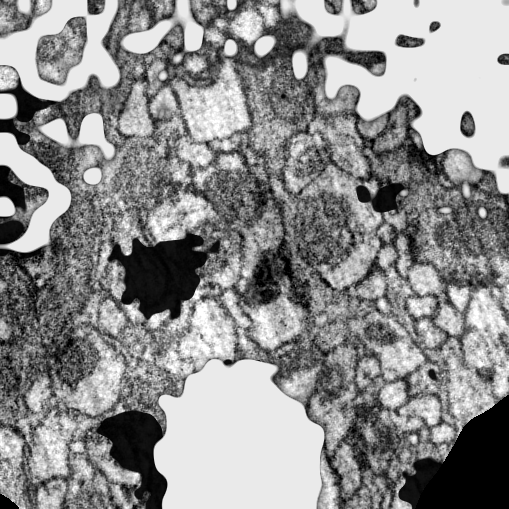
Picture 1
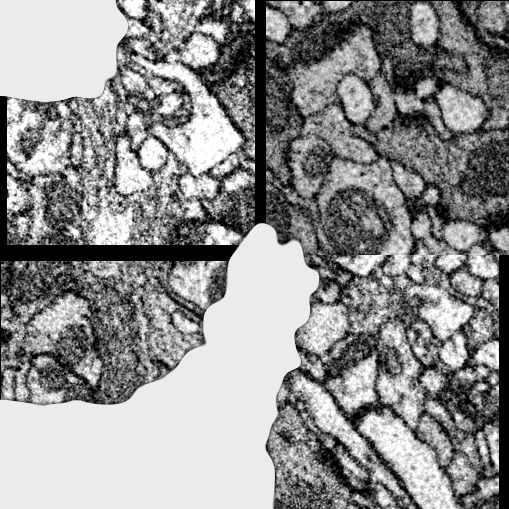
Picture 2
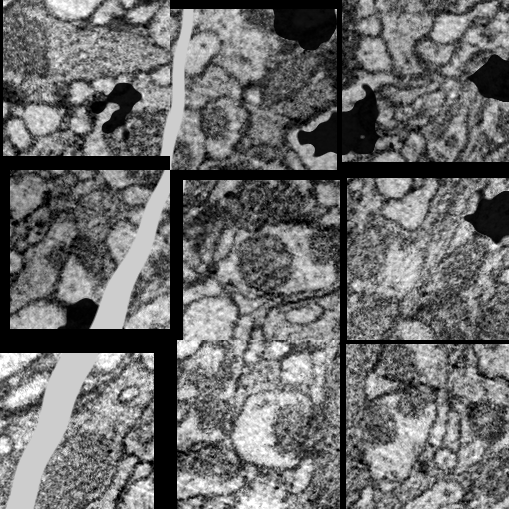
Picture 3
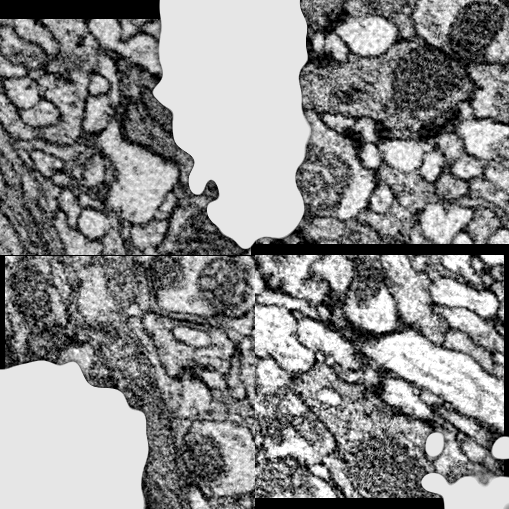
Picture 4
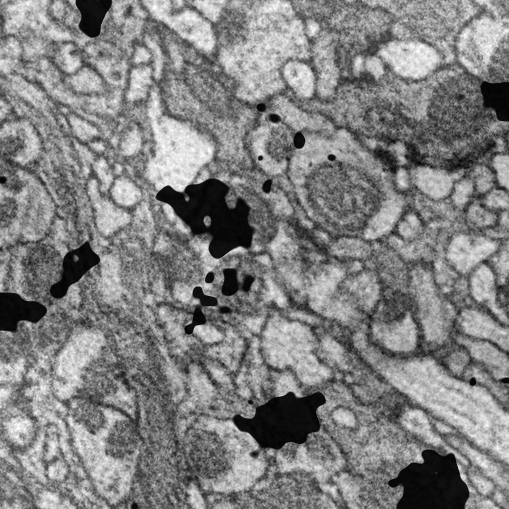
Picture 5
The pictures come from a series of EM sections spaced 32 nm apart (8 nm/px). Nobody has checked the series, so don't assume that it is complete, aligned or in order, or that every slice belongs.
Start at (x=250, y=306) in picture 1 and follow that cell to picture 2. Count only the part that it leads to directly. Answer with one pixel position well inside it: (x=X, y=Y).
(x=322, y=326)

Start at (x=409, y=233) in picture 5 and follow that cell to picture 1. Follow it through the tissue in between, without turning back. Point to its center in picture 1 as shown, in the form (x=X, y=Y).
(x=374, y=286)

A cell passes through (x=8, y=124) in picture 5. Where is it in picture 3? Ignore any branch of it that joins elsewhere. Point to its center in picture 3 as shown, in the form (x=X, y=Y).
(x=505, y=118)

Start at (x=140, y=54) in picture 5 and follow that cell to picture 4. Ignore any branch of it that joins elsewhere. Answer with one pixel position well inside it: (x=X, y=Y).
(x=99, y=85)

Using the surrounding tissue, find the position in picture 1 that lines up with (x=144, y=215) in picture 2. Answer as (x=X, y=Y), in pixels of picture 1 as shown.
(x=135, y=158)

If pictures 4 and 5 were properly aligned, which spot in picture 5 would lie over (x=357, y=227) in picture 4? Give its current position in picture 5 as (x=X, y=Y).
(x=380, y=250)

